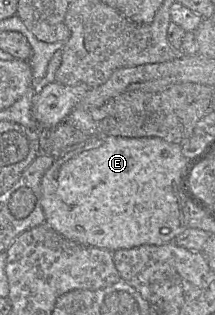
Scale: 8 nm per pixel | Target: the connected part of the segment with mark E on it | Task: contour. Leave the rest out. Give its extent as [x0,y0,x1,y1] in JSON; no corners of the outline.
[41,136,188,252]

